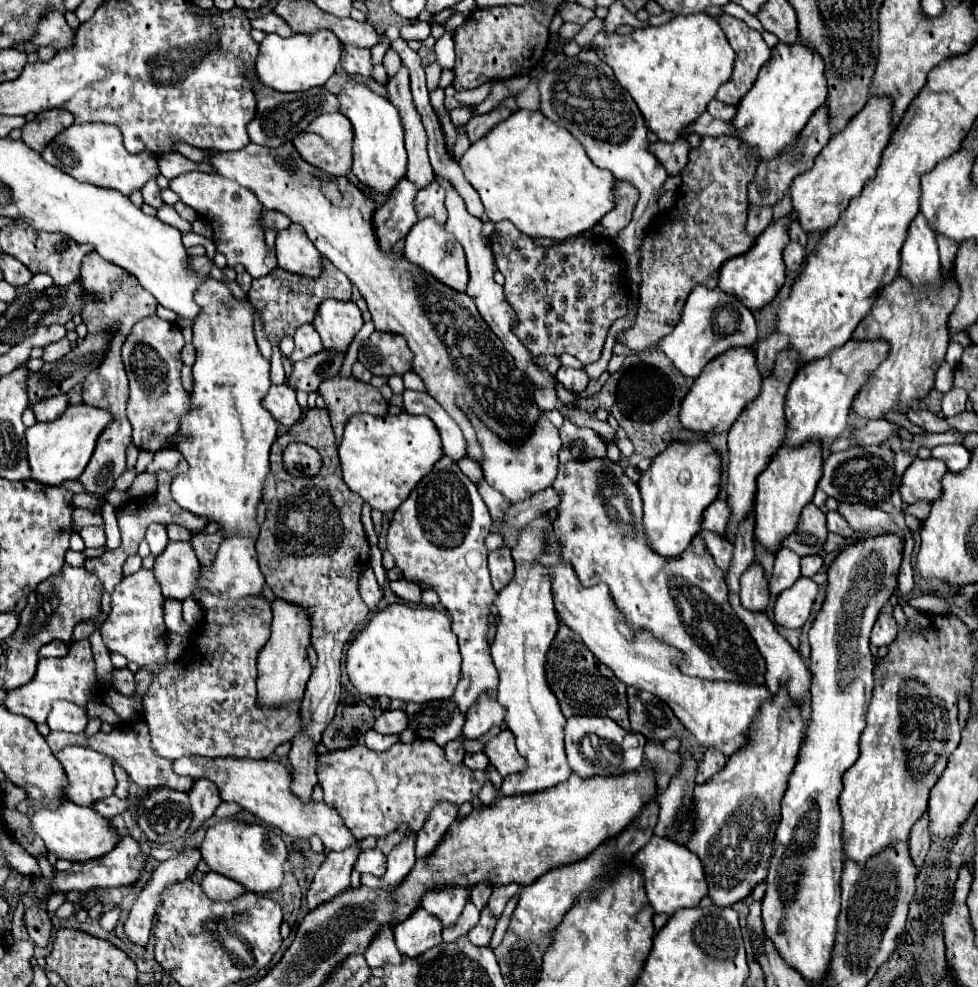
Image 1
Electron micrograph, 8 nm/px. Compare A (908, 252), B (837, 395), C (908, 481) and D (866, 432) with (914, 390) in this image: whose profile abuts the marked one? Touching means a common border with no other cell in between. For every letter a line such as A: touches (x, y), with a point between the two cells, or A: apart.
A: touches (922, 285)
B: touches (876, 367)
C: apart
D: touches (875, 419)

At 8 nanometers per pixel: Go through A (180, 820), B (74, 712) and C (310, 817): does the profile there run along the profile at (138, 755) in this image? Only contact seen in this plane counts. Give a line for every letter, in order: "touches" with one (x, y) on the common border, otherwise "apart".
A: touches (169, 788)
B: touches (66, 731)
C: touches (180, 774)

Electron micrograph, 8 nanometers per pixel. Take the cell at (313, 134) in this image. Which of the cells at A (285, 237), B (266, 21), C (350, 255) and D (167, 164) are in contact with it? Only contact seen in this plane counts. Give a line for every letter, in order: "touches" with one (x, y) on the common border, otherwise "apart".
A: apart
B: apart
C: touches (316, 167)
D: apart

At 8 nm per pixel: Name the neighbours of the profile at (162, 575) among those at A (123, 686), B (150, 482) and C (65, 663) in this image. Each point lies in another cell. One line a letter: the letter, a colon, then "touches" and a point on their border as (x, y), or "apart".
A: apart
B: apart
C: apart

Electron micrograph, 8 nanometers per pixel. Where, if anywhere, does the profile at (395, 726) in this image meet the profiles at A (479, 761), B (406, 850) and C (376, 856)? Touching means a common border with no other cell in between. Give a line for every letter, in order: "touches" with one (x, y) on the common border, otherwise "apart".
A: apart
B: apart
C: apart

